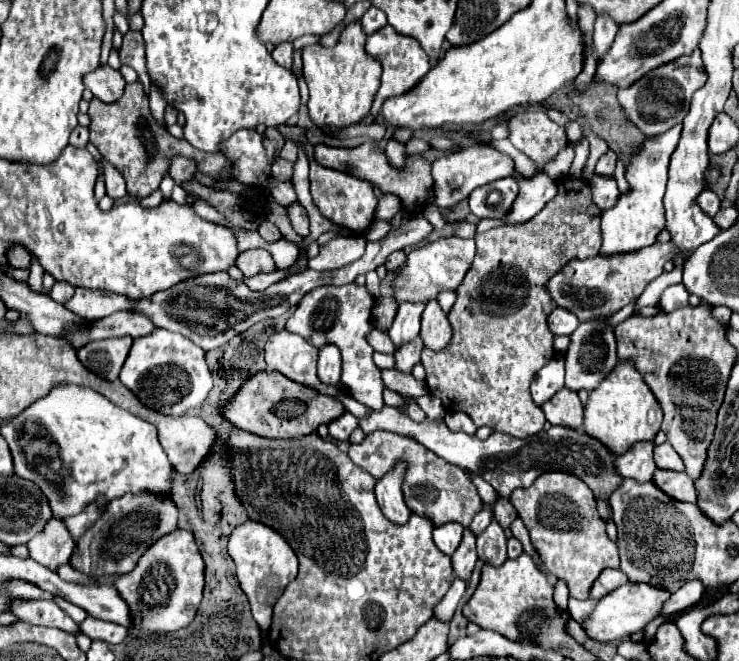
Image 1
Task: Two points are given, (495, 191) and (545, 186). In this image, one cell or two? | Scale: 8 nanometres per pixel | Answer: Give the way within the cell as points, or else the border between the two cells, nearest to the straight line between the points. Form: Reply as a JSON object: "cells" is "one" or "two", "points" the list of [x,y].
{"cells":"two","points":[[500,219],[505,217],[505,215],[509,213],[510,208],[513,206],[514,200],[517,198],[519,192],[517,180],[511,177]]}

